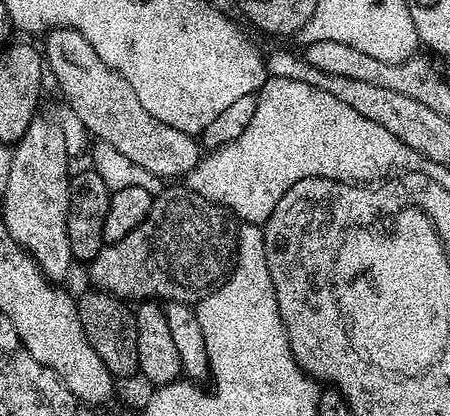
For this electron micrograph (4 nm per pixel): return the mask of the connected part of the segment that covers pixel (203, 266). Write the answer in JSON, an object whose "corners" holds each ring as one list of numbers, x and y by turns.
{"corners":[[166,187,158,197,154,198,152,207,148,211,148,215,136,226,132,231,128,231,128,235,124,235,124,239,119,241,111,241,103,244,102,250,96,255,94,261,89,262,88,269,90,269,90,281,95,290,110,293,114,297,121,297,130,303,142,303,147,299,161,299,163,302,169,303,172,301,185,301,187,303,197,303,203,297,209,295,213,289,217,289,219,285,226,282,226,278,234,269,234,262,238,255,238,235,235,226,230,226,231,218,228,216,225,209,221,205,212,203,208,199,204,199,200,195,196,195,191,189,179,187,179,189,172,189]]}

